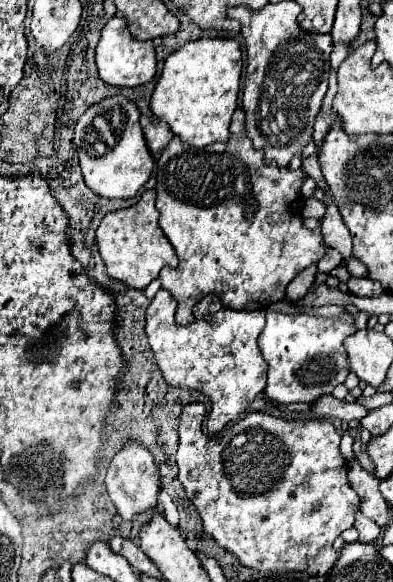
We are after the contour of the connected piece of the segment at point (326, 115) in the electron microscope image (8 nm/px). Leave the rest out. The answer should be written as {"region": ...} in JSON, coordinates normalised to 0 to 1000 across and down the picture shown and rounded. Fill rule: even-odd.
{"region":[[[842,122],[837,129],[837,153],[832,153],[832,163],[822,170],[822,180],[817,180],[817,191],[802,204],[802,229],[796,229],[796,239],[807,246],[807,253],[817,253],[817,239],[832,232],[837,218],[847,215],[847,208],[858,204],[858,194],[847,191],[847,170],[858,163],[858,125]]]}

